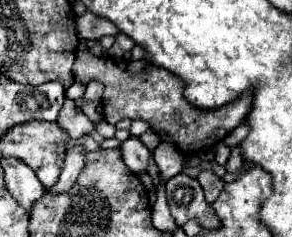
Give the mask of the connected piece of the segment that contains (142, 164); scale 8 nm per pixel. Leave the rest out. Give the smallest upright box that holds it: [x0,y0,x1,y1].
[122,137,150,175]

